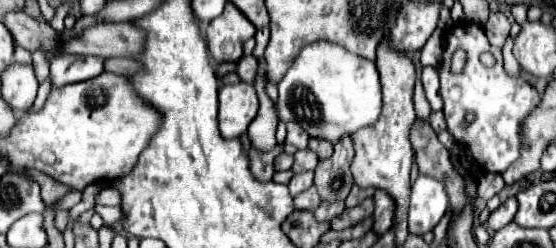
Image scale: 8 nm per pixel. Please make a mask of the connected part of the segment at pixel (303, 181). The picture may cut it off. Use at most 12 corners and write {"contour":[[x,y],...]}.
{"contour":[[314,172],[294,174],[288,184],[290,196],[310,188]]}

